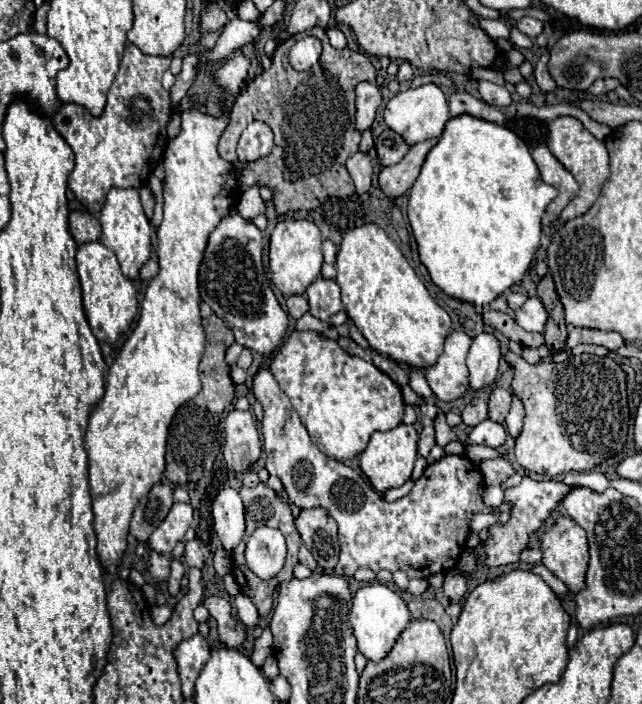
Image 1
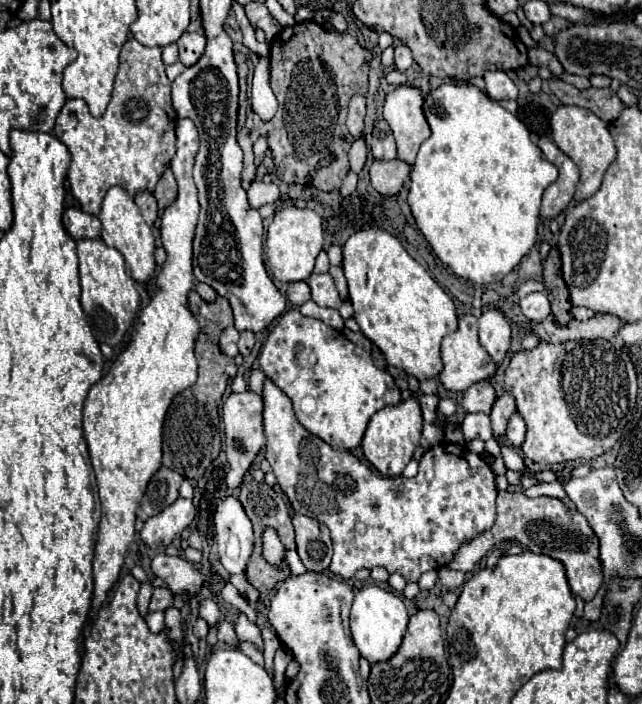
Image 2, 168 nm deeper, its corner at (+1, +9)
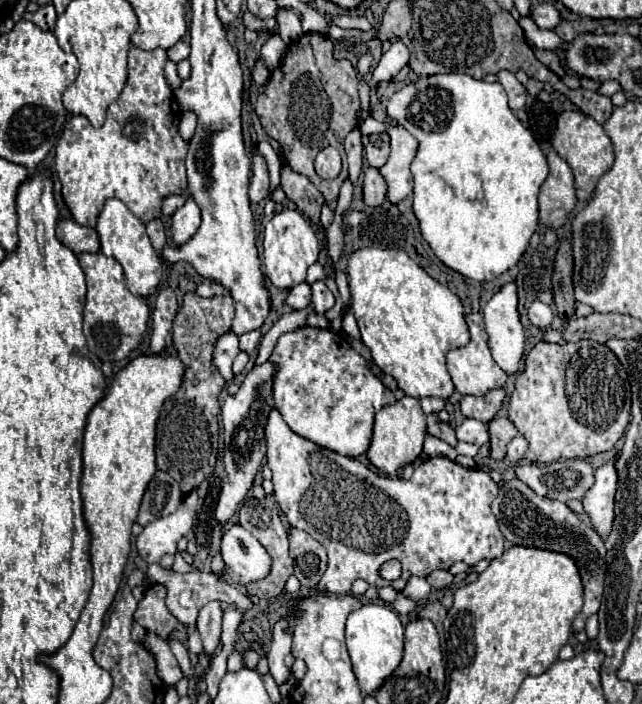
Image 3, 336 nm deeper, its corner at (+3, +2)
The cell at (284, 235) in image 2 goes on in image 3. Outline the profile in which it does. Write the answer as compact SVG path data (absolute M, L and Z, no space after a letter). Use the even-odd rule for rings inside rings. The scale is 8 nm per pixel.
M296 210L278 212L264 228L264 272L276 288L294 288L306 280L306 270L318 260L320 244L310 222Z

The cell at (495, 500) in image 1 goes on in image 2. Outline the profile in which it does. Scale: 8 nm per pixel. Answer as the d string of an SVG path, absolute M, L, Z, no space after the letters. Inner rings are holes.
M510 489L510 491L498 493L496 523L492 525L492 529L464 543L454 555L454 559L448 563L448 567L464 571L464 573L472 571L474 565L486 555L486 551L492 549L502 539L514 539L522 547L530 549L532 553L544 553L562 561L566 567L570 589L582 601L592 601L600 585L604 583L604 573L602 573L602 563L600 563L600 543L598 543L596 533L588 525L586 517L574 509L568 509L556 497L530 499L524 495L522 489Z

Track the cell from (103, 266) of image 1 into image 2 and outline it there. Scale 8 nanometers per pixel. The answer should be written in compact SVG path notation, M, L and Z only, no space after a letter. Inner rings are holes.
M82 239L78 241L80 259L80 285L82 285L82 309L86 321L98 343L110 347L118 345L134 323L140 307L140 295L134 287L134 279L124 269L124 257L118 249L108 247L102 239Z

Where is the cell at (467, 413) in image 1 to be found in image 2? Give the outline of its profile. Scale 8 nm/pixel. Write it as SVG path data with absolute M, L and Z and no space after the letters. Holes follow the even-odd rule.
M480 381L476 385L472 385L466 393L464 393L464 401L462 401L462 407L468 411L468 413L490 413L492 405L496 401L496 391L494 387L490 385L490 381Z

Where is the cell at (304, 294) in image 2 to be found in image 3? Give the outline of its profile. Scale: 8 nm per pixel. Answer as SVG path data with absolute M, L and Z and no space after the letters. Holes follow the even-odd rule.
M302 282L298 286L294 286L286 298L286 302L294 308L294 310L304 310L310 306L310 284Z

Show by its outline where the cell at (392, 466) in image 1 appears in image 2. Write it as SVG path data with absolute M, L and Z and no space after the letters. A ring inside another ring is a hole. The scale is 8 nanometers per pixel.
M414 397L400 401L398 405L386 405L380 411L376 411L368 423L366 435L362 439L362 451L366 459L384 475L384 477L396 477L402 473L402 469L408 465L408 461L414 455L414 449L420 441L422 433L422 411Z

